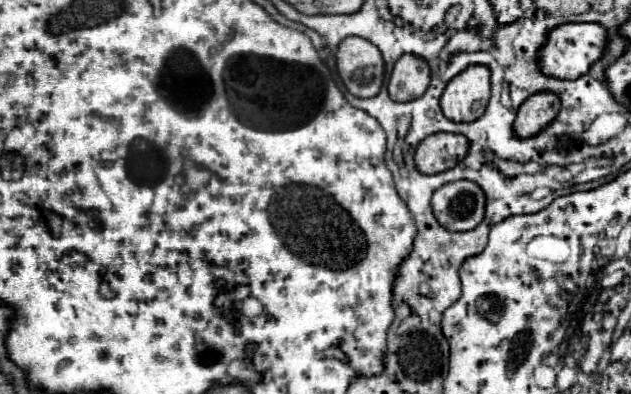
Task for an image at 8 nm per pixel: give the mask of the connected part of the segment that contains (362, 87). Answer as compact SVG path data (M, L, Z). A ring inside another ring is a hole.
M346 37L338 47L338 73L356 97L374 97L384 85L384 59L376 45L362 37Z

